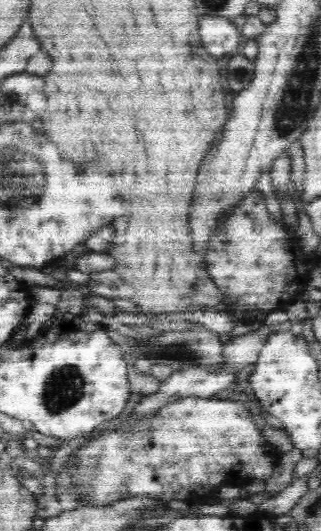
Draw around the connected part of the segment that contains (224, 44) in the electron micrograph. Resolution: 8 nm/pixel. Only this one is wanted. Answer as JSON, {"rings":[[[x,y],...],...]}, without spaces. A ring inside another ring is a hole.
{"rings":[[[200,16],[199,28],[203,46],[215,57],[238,54],[241,41],[245,40],[228,17]]]}

